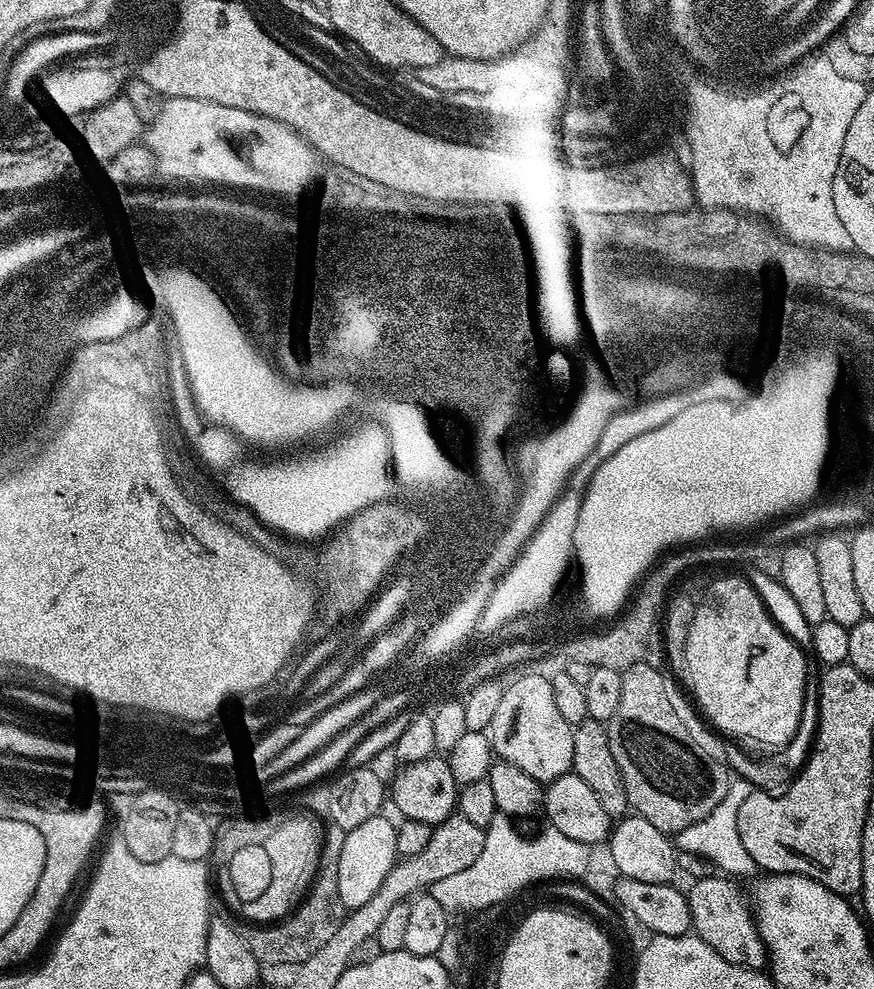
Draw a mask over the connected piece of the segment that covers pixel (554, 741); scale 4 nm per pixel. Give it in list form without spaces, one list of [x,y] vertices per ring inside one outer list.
[[[520,676],[505,687],[501,702],[490,722],[487,733],[492,741],[492,751],[497,757],[518,770],[526,770],[530,778],[551,782],[572,771],[574,758],[573,725],[562,718],[558,706],[554,706],[554,690],[551,679],[545,676]]]

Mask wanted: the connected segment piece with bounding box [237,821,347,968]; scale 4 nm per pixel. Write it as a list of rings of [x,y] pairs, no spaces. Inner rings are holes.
[[[329,821],[323,829],[324,840],[320,848],[318,870],[304,899],[293,912],[282,921],[268,925],[242,922],[237,925],[238,932],[246,940],[251,951],[261,965],[289,966],[301,964],[310,958],[321,946],[330,942],[331,936],[341,928],[346,915],[344,903],[338,895],[339,856],[326,856],[328,846],[343,847],[347,829]]]

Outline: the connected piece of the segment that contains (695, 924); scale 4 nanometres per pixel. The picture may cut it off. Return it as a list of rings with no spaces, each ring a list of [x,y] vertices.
[[[715,874],[710,877],[704,877],[701,880],[693,879],[691,881],[690,886],[692,889],[687,889],[686,895],[688,897],[688,905],[690,906],[690,918],[692,919],[691,931],[697,936],[702,942],[706,942],[706,946],[710,946],[710,950],[714,950],[718,954],[722,954],[722,958],[726,958],[726,962],[734,962],[735,964],[741,964],[742,966],[746,966],[747,968],[755,968],[757,970],[763,969],[768,962],[768,952],[764,949],[764,943],[762,942],[762,938],[758,934],[758,930],[756,929],[756,919],[752,917],[752,910],[749,904],[749,901],[746,899],[745,893],[744,896],[740,893],[740,888],[736,884],[737,881],[735,879],[729,878],[724,874]]]

